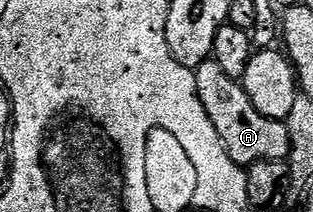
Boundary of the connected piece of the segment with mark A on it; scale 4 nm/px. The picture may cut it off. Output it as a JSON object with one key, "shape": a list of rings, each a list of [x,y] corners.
{"shape":[[[213,58],[206,59],[197,67],[194,79],[200,102],[234,163],[250,168],[263,163],[260,162],[262,160],[285,161],[290,156],[291,136],[287,123],[283,119],[265,117],[257,112],[241,83],[226,75]]]}

